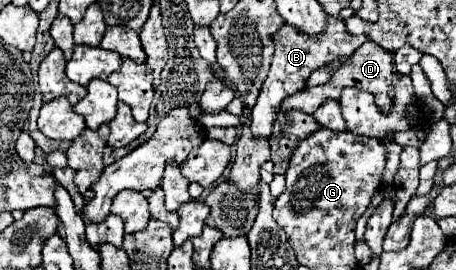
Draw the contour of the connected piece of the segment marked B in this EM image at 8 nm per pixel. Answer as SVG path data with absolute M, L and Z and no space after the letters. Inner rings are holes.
M326 16L326 28L316 36L308 36L308 34L296 30L294 26L284 24L280 28L280 32L276 32L276 36L274 36L274 48L276 50L274 50L272 66L270 66L268 78L262 86L260 98L258 98L256 106L252 108L252 114L254 114L252 134L256 138L270 138L272 122L274 122L284 98L288 98L290 94L300 92L304 86L310 88L310 86L316 86L316 84L322 84L324 80L328 80L332 70L336 70L340 66L340 64L332 64L332 62L348 60L352 56L352 52L356 52L356 48L360 48L364 44L364 40L368 40L368 38L346 34L344 32L344 20L338 20L334 16ZM322 66L326 66L326 68L322 68Z

